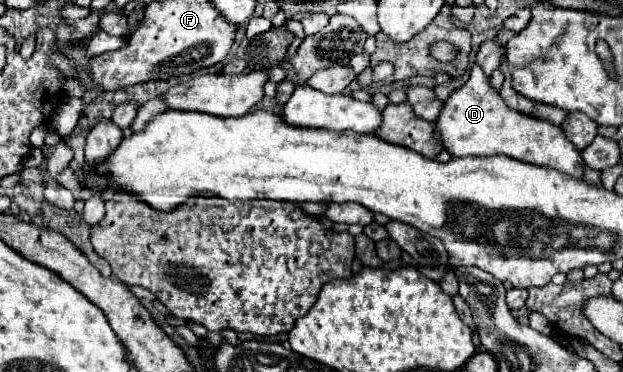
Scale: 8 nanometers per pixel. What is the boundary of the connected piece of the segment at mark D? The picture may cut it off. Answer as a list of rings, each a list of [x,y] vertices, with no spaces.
[[[474,62],[476,74],[456,90],[442,108],[442,114],[436,120],[436,132],[442,138],[444,148],[452,156],[492,156],[504,154],[528,164],[554,168],[574,178],[582,178],[584,160],[580,152],[570,144],[560,126],[554,126],[546,120],[534,120],[522,112],[506,108],[498,90],[490,86],[490,78]]]

